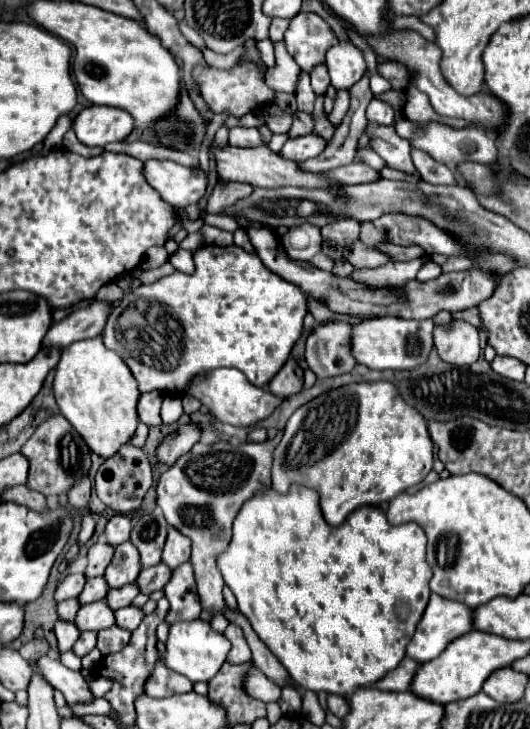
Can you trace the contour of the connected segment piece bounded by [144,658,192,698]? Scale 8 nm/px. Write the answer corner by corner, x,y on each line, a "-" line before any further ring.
162,658
156,662
154,672
148,676
148,680
144,684
144,694
154,696
154,698
184,694
190,690
192,690
192,682
186,680
186,676
182,676
182,674
170,672
170,668
166,668

